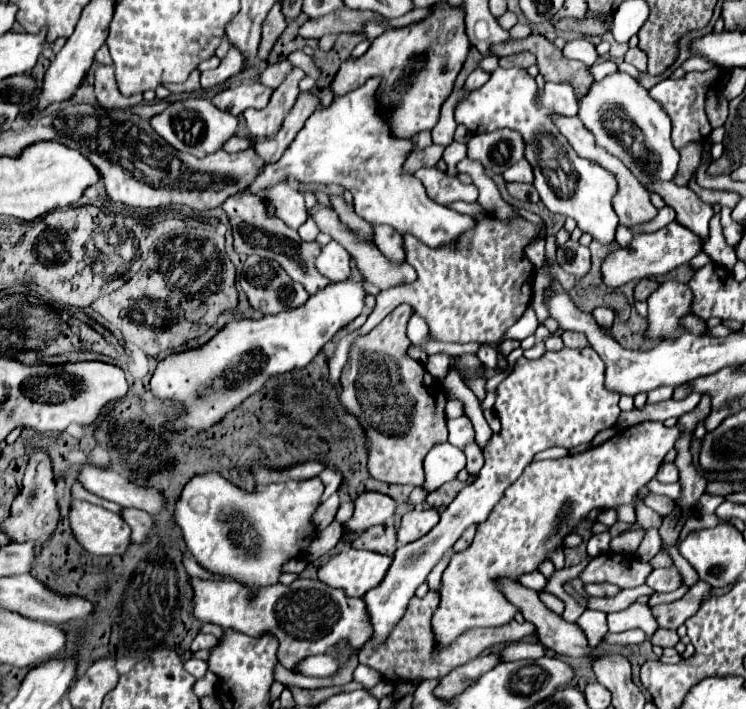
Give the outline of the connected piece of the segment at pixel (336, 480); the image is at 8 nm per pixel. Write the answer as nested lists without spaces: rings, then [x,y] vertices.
[[[326,468],[326,470],[322,470],[322,474],[318,478],[324,484],[324,494],[320,498],[320,502],[322,502],[322,500],[326,500],[328,496],[332,496],[338,490],[338,486],[340,486],[340,474],[336,474],[334,468]]]

